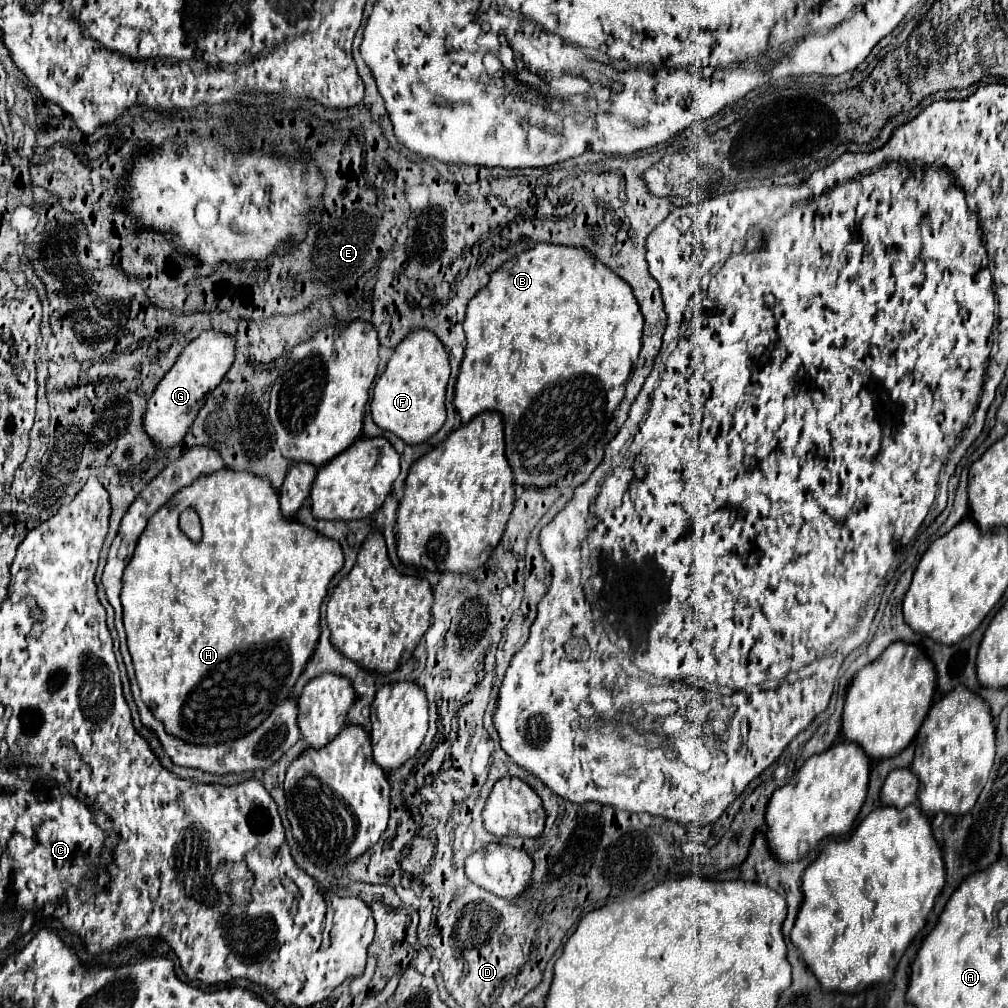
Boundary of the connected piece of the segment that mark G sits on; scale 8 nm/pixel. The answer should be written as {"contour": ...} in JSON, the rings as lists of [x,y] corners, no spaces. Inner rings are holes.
{"contour":[[[215,331],[201,333],[183,349],[175,365],[167,371],[167,375],[153,391],[143,411],[143,429],[151,437],[155,447],[171,449],[185,439],[189,427],[193,425],[199,409],[205,403],[205,395],[209,395],[221,383],[221,379],[225,377],[233,363],[233,357],[235,357],[233,337]]]}

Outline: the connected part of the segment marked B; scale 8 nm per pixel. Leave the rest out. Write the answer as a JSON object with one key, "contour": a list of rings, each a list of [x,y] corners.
{"contour":[[[537,243],[533,249],[519,253],[517,257],[509,259],[501,269],[497,269],[491,275],[491,281],[487,287],[483,287],[473,301],[467,305],[467,317],[465,317],[465,335],[467,335],[467,347],[461,361],[461,371],[455,383],[455,409],[461,415],[463,423],[469,423],[475,415],[481,411],[497,411],[503,417],[505,425],[505,457],[513,469],[513,477],[517,485],[535,485],[535,487],[547,487],[557,483],[561,477],[571,473],[577,465],[585,463],[591,451],[595,449],[597,441],[605,433],[609,421],[613,419],[613,411],[619,407],[625,383],[629,379],[631,367],[637,363],[639,351],[641,351],[641,329],[643,329],[643,315],[639,311],[639,303],[629,287],[627,281],[621,281],[617,273],[613,273],[609,267],[601,265],[597,257],[589,255],[589,251],[579,247],[563,247],[553,243]]]}

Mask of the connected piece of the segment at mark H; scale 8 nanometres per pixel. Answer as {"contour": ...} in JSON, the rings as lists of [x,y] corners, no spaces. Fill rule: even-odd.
{"contour":[[[221,469],[209,477],[201,477],[201,481],[195,481],[193,485],[189,485],[189,489],[177,493],[177,497],[173,497],[173,501],[169,501],[165,509],[159,509],[153,515],[149,529],[145,529],[145,533],[141,535],[141,541],[137,543],[137,549],[125,569],[121,603],[123,603],[123,623],[127,631],[129,653],[133,657],[135,675],[141,687],[141,699],[151,709],[151,713],[159,721],[163,721],[165,731],[185,743],[213,745],[213,743],[235,741],[239,737],[245,737],[245,733],[257,729],[257,725],[261,725],[265,717],[269,717],[269,713],[289,697],[289,691],[293,689],[297,677],[305,669],[305,663],[309,661],[319,641],[319,607],[327,595],[331,579],[341,567],[343,567],[343,551],[339,543],[335,539],[321,537],[317,531],[301,525],[299,521],[283,519],[279,511],[277,491],[269,485],[269,481],[253,477],[251,473]],[[189,507],[193,507],[201,517],[203,539],[199,543],[193,543],[179,529],[179,515]]]}

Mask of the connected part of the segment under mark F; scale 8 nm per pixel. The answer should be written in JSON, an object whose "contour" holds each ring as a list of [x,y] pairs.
{"contour":[[[417,329],[395,347],[385,373],[373,389],[371,415],[377,427],[391,431],[409,445],[417,445],[435,435],[445,423],[445,389],[449,381],[449,355],[439,337],[427,329]]]}

